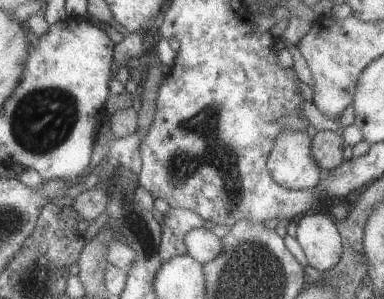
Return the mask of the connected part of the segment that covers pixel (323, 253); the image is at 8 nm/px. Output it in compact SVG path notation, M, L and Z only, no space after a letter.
M303 214L296 220L296 239L302 246L309 266L325 272L337 264L342 253L342 242L336 221L329 214Z

